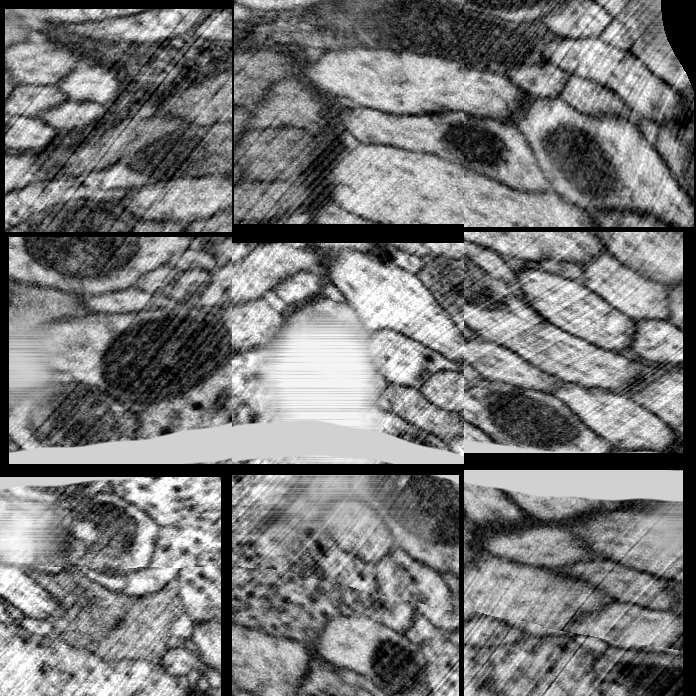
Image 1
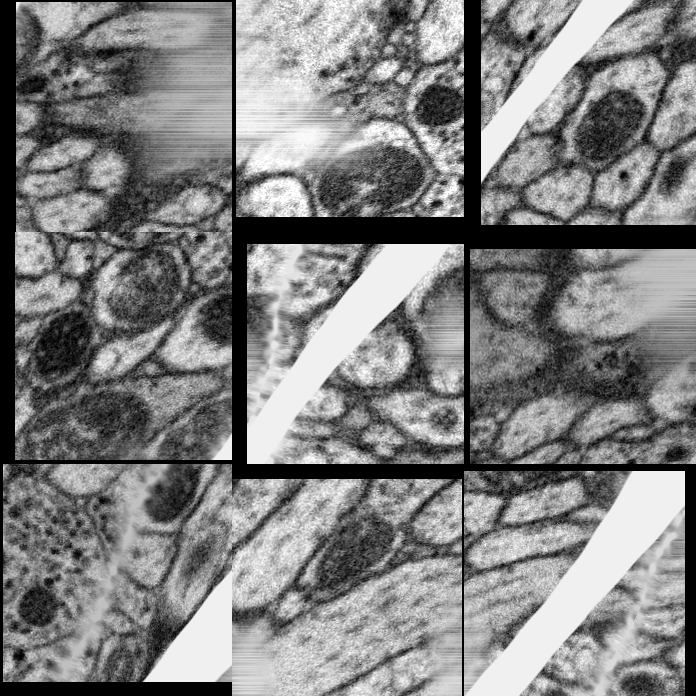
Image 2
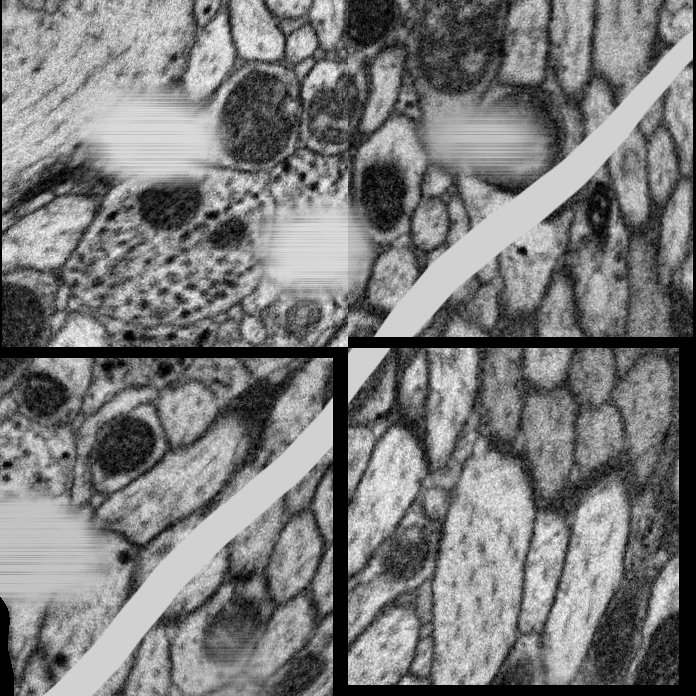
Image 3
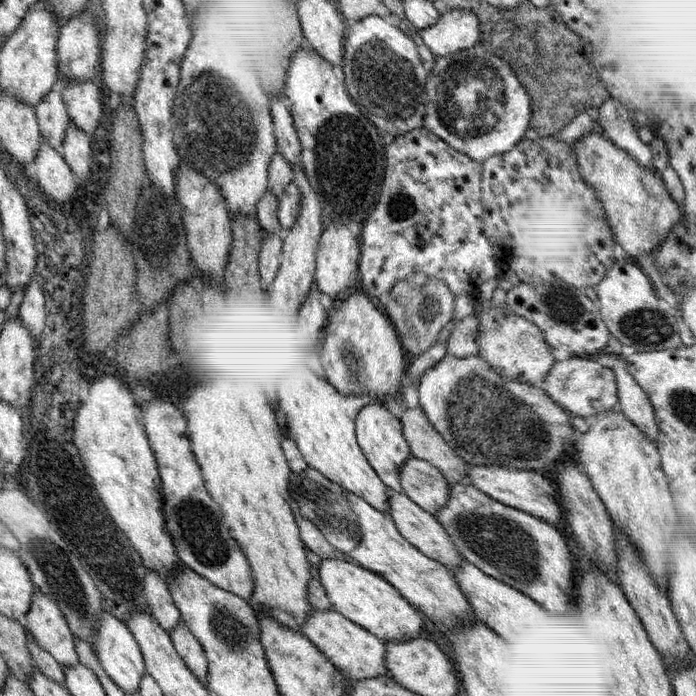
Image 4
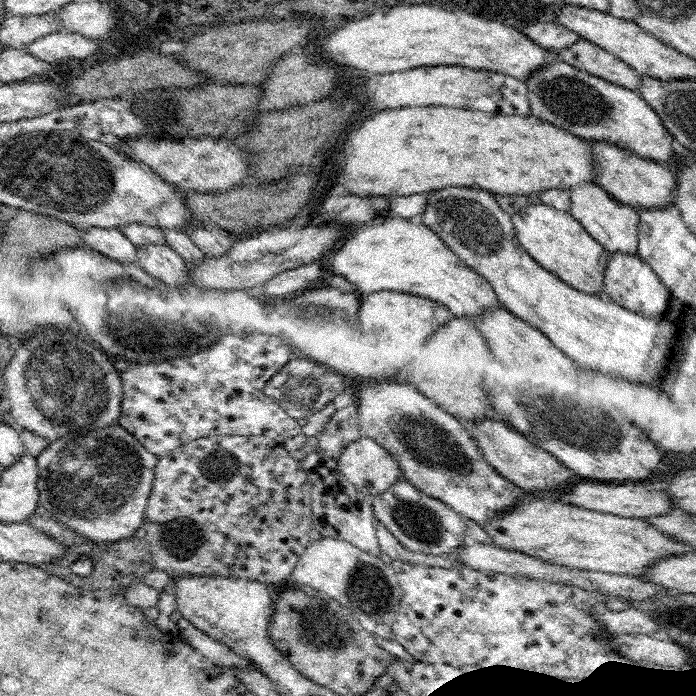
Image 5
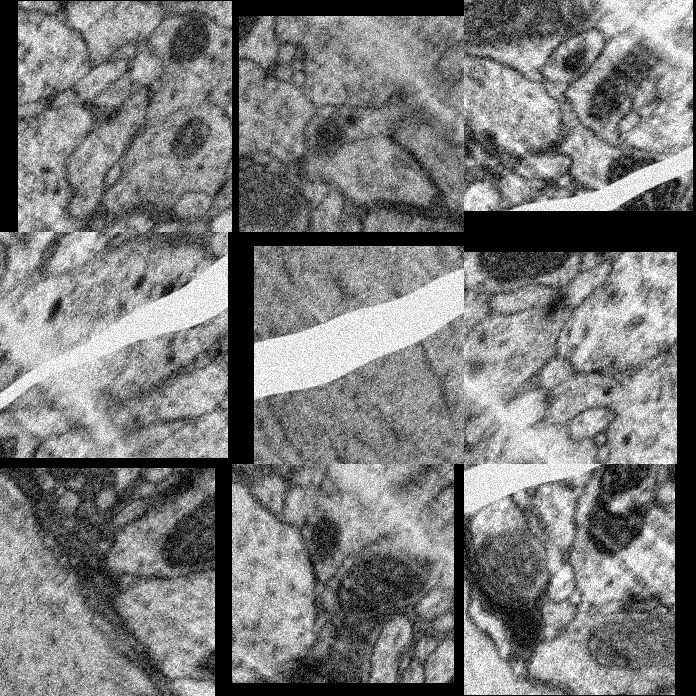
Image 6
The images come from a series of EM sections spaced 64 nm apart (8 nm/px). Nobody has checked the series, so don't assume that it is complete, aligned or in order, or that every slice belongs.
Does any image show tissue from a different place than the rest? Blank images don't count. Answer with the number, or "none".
6

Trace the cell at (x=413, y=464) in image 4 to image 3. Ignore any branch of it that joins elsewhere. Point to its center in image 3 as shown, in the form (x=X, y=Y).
(x=299, y=549)

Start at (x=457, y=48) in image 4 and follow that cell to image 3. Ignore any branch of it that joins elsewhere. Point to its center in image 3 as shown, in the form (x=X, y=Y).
(x=255, y=32)

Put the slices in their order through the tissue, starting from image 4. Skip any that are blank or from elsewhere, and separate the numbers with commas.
4, 1, 5, 2, 3

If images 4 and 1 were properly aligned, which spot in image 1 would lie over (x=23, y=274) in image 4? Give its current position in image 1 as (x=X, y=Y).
(x=175, y=23)

